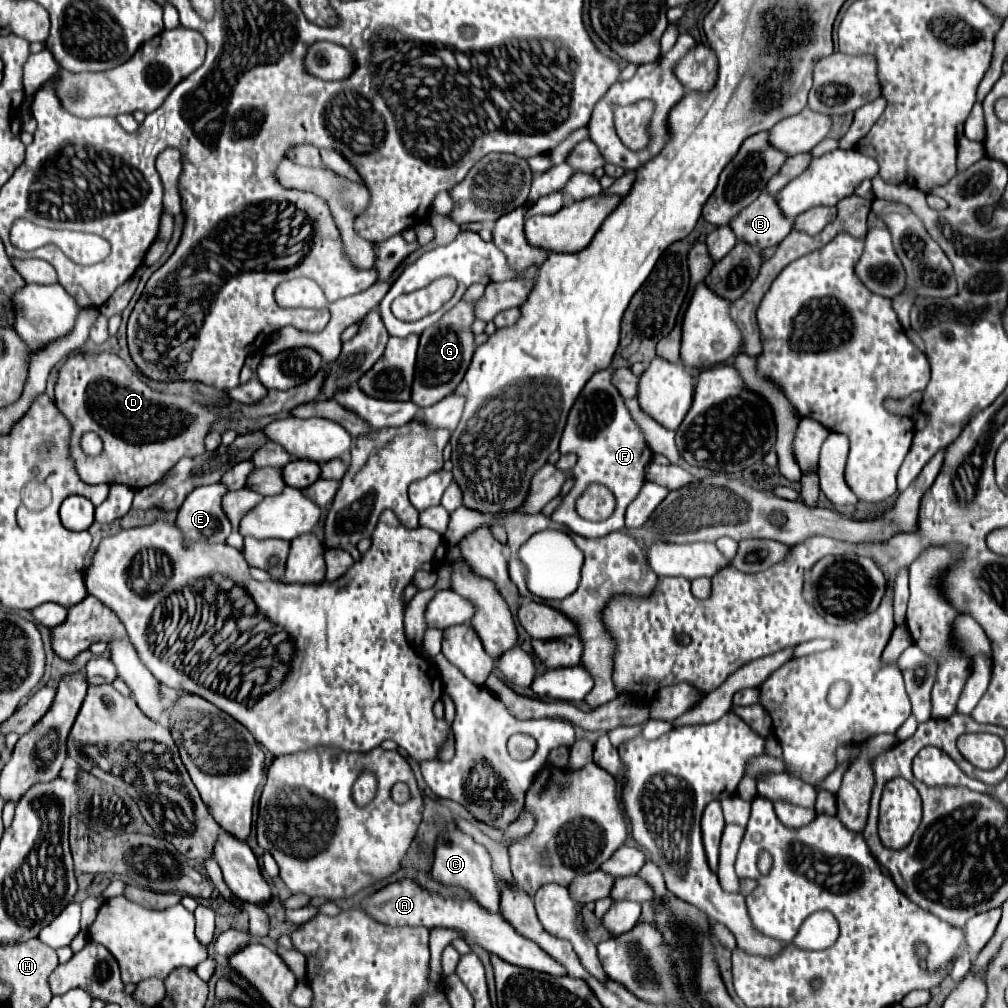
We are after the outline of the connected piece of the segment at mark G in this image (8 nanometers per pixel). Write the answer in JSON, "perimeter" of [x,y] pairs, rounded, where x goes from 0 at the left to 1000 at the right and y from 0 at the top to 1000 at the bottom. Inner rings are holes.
{"perimeter":[[[455,300],[432,323],[424,325],[418,331],[414,361],[412,361],[412,377],[410,377],[410,385],[408,385],[408,397],[416,405],[430,403],[434,397],[438,397],[439,393],[449,389],[455,383],[455,379],[459,377],[459,373],[465,365],[465,359],[467,359],[467,353],[471,349],[469,329],[467,329],[469,317],[471,317],[469,300],[467,302]]]}

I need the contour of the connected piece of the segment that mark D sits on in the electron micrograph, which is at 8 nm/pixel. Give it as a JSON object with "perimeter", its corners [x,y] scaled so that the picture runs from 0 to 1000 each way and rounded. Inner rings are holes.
{"perimeter":[[[76,351],[68,353],[59,367],[55,381],[55,401],[72,421],[70,452],[76,460],[78,472],[86,480],[116,478],[138,486],[160,476],[168,468],[168,464],[178,458],[178,454],[191,454],[201,450],[203,433],[215,413],[253,415],[289,409],[299,401],[314,397],[320,379],[322,365],[318,365],[309,377],[289,387],[267,387],[265,395],[255,401],[241,403],[237,399],[229,399],[221,401],[217,407],[207,407],[203,401],[186,393],[160,391],[156,387],[150,387],[144,381],[140,369],[126,363],[116,351]],[[84,429],[96,429],[100,433],[102,448],[98,452],[84,452],[84,448],[80,446],[80,433]]]}

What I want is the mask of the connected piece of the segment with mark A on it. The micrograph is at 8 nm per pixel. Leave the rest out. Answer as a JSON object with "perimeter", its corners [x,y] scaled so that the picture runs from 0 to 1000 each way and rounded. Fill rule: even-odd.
{"perimeter":[[[398,873],[394,877],[382,879],[380,883],[372,885],[370,889],[366,889],[360,895],[360,903],[364,907],[368,907],[372,913],[376,913],[380,917],[388,917],[388,919],[422,919],[422,921],[438,919],[438,921],[449,921],[449,923],[459,925],[463,935],[477,937],[483,944],[497,948],[505,956],[525,960],[525,962],[531,962],[531,964],[541,964],[541,966],[547,966],[547,968],[561,968],[563,966],[561,958],[555,956],[553,952],[549,952],[543,944],[539,944],[529,933],[513,927],[511,921],[505,921],[505,917],[499,913],[499,909],[495,905],[493,907],[481,905],[467,891],[463,891],[463,893],[439,891],[432,885],[418,883],[408,873]]]}

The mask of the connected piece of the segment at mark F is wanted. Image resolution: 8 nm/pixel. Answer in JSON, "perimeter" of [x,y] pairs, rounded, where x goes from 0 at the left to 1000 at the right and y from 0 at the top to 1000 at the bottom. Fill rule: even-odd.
{"perimeter":[[[596,367],[580,381],[576,393],[572,393],[563,413],[563,423],[559,427],[555,440],[557,450],[572,452],[572,460],[568,462],[570,480],[566,488],[557,496],[557,500],[551,504],[547,514],[580,534],[594,534],[620,522],[620,506],[634,490],[634,484],[640,478],[640,464],[646,458],[646,446],[642,444],[636,427],[628,419],[616,391],[612,389],[612,385],[608,385],[604,373],[606,373],[604,367]],[[588,478],[600,480],[612,494],[610,508],[598,518],[578,516],[570,506],[570,496]]]}

